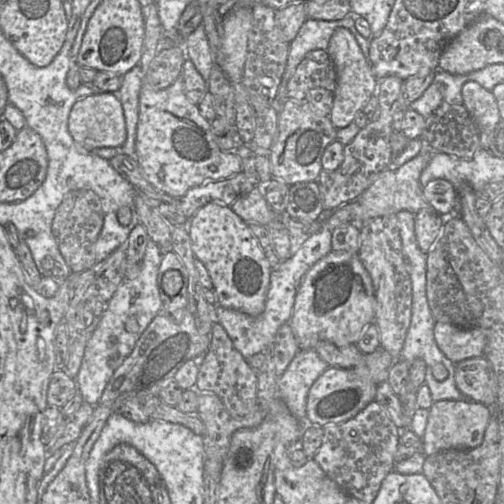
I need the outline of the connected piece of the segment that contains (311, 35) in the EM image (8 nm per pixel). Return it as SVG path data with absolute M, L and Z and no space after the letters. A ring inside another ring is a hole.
M350 11L348 15L335 21L314 20L308 18L301 28L295 39L289 43L289 54L287 64L278 87L278 91L272 106L280 113L282 104L287 97L287 84L293 76L298 64L305 55L313 50L327 50L330 39L334 32L339 28L346 28L355 36L364 55L368 58L370 40L362 36L355 27L355 18L358 14Z

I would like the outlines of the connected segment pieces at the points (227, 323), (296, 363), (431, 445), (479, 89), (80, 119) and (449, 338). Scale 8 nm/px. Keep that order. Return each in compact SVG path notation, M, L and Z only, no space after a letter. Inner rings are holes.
M321 227L312 233L302 244L294 247L294 253L282 263L273 268L270 273L270 283L267 291L265 309L259 316L250 316L238 310L217 306L217 322L220 323L233 346L245 360L260 352L268 352L279 328L289 322L298 288L307 271L320 259L332 251L332 231Z
M314 349L300 350L277 381L277 397L288 407L303 429L311 426L306 416L308 392L313 383L329 366Z
M456 400L436 401L429 408L423 437L423 454L427 456L444 450L473 449L481 445L486 427L493 417L493 408L483 403Z
M474 81L466 82L461 90L462 104L474 119L480 137L480 147L489 151L490 137L501 121L492 92Z
M102 92L77 101L69 114L68 131L74 141L88 152L103 147L123 146L127 132L120 100L114 93Z
M436 322L434 339L444 355L457 364L465 359L483 356L486 338L480 329L463 329L451 324Z

